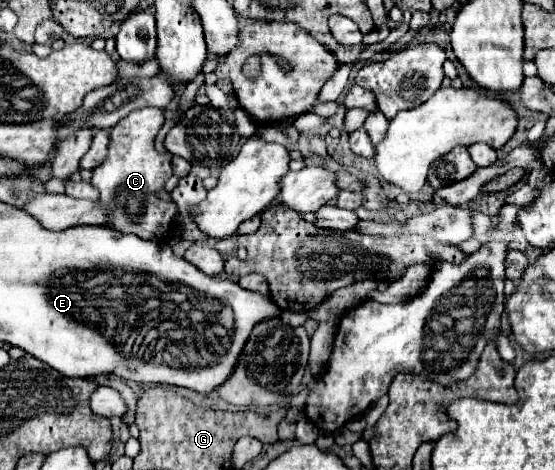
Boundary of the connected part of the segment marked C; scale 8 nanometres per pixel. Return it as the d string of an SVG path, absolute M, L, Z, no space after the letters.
M139 108L139 110L131 112L127 118L123 118L115 128L111 128L111 152L109 152L107 160L101 166L97 166L91 176L91 184L101 194L101 198L99 198L101 206L105 210L109 210L107 212L107 228L119 230L123 234L135 234L141 240L155 242L155 244L163 244L171 238L169 228L177 216L177 204L173 200L161 200L157 196L157 192L163 190L165 182L173 176L171 154L169 152L161 154L155 150L155 136L161 130L163 122L165 122L165 116L163 116L161 108Z

